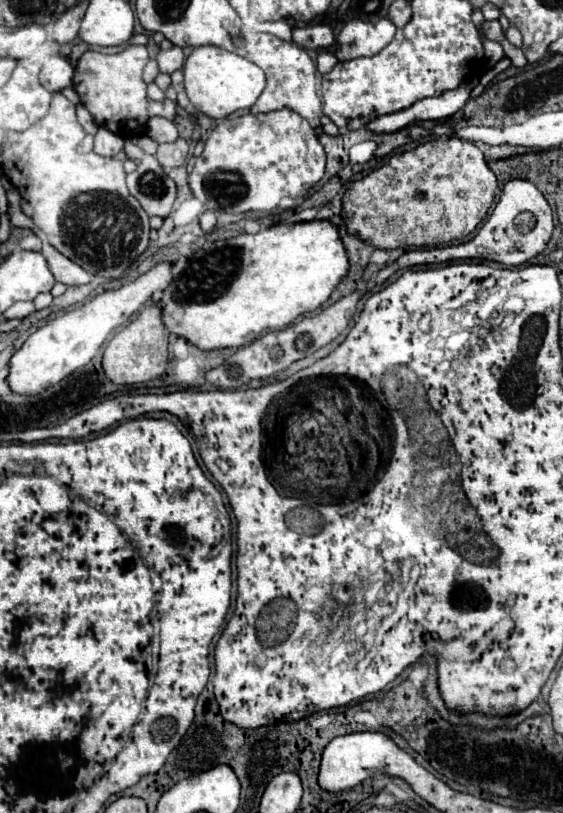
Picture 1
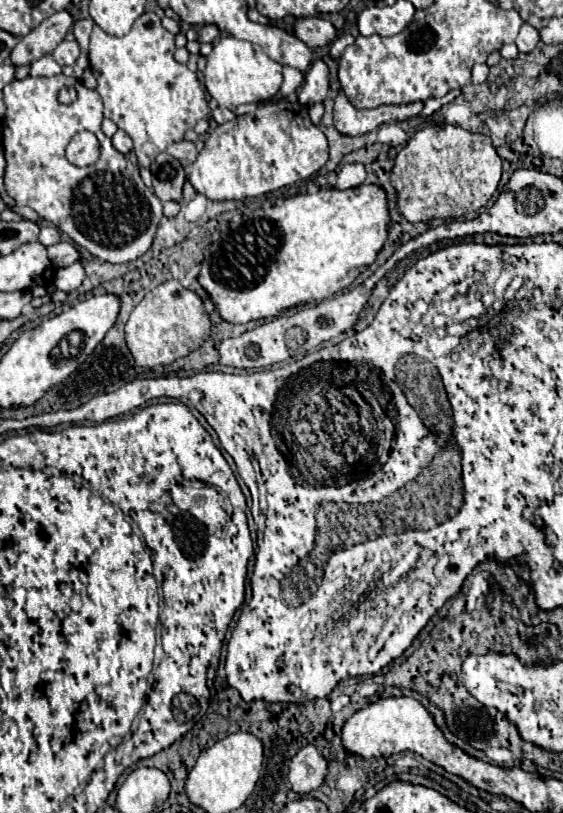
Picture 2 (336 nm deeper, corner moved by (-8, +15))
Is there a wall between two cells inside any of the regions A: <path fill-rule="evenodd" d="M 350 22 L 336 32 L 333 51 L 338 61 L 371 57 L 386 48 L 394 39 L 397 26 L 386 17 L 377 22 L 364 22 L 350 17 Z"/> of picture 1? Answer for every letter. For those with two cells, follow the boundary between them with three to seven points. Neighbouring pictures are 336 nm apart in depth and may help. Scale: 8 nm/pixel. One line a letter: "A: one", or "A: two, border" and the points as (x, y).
A: one

